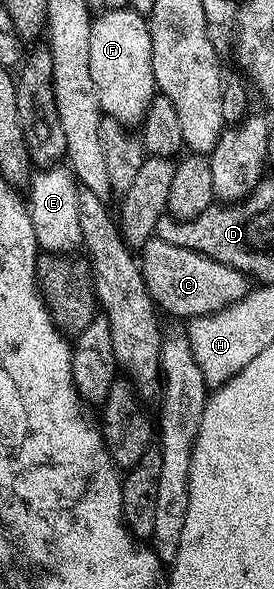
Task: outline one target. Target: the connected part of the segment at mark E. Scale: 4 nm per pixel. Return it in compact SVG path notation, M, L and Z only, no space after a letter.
M67 166L41 167L31 173L26 189L26 203L37 245L45 252L75 253L75 248L79 249L84 239L82 226L78 226L78 181L72 169Z

